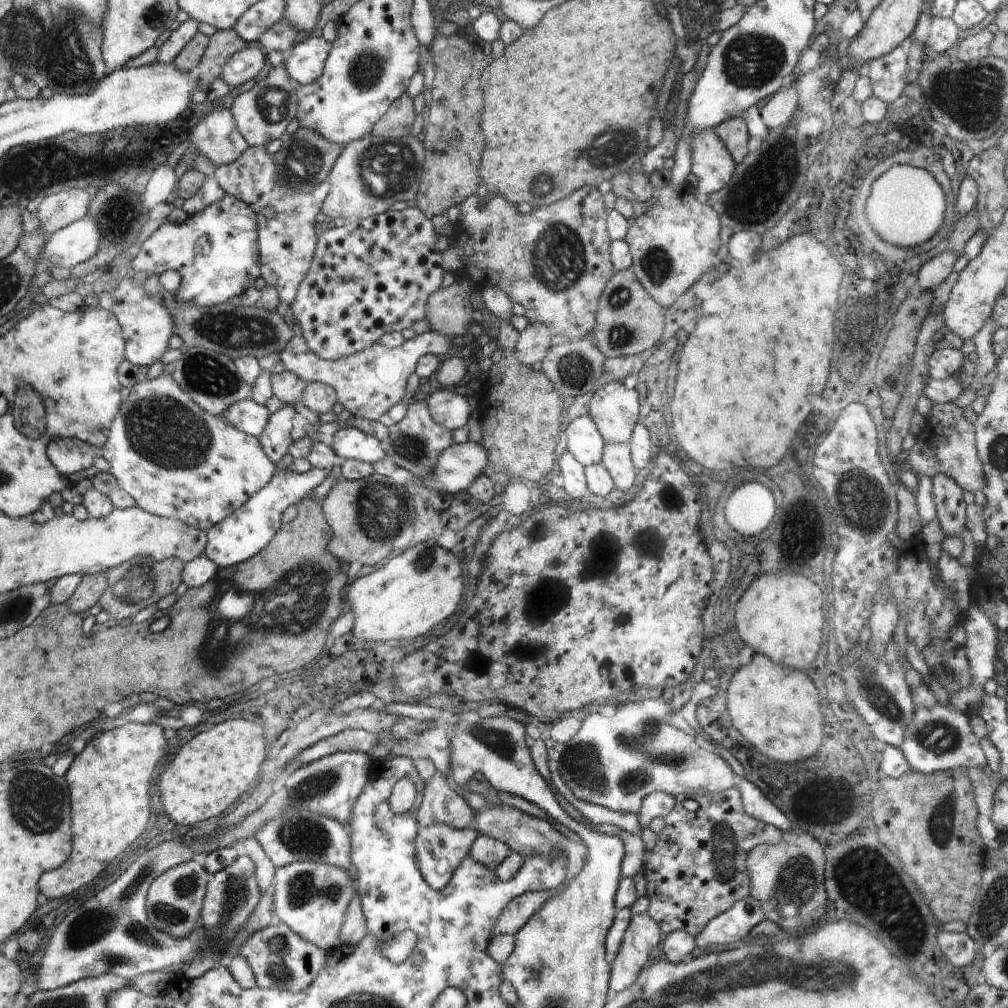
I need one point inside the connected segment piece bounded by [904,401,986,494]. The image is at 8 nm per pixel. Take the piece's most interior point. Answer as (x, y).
(955, 455)

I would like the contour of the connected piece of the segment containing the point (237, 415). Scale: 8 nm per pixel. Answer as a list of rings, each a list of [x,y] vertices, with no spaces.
[[[251,398],[232,404],[223,414],[230,423],[254,438],[259,438],[265,432],[271,415],[266,407]]]

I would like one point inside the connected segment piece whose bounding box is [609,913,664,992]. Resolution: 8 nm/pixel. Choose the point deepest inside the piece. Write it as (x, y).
(643, 935)

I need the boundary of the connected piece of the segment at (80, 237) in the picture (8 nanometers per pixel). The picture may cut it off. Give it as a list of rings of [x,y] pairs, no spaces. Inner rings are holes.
[[[86,214],[85,218],[50,235],[41,256],[42,264],[48,260],[53,265],[73,268],[96,255],[100,240],[102,234],[96,220]]]

